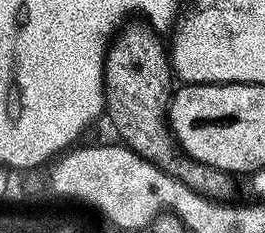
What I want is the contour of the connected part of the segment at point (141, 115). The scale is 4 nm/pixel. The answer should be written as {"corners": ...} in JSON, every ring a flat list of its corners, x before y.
{"corners":[[140,23,125,26,111,40,104,56,102,92,106,115,108,113,112,118,123,145,136,151,141,159,150,160,165,175,182,181,182,185,189,187,195,195,217,201,231,200,233,176,229,172,199,163,180,150,167,120,170,92,174,87,170,55,165,44,164,47,160,44,161,36,152,27]]}

